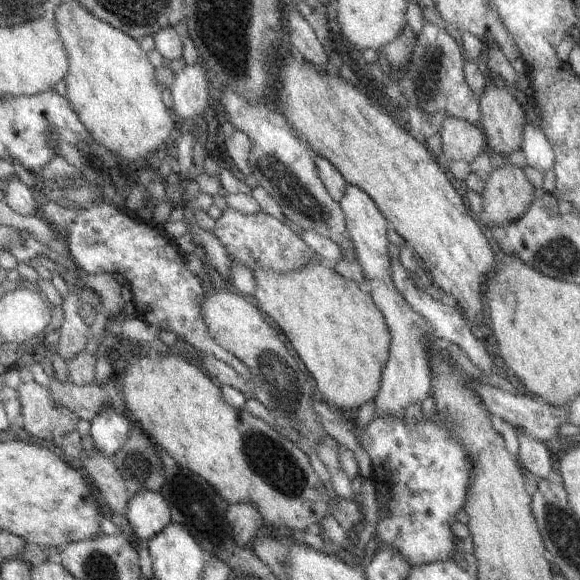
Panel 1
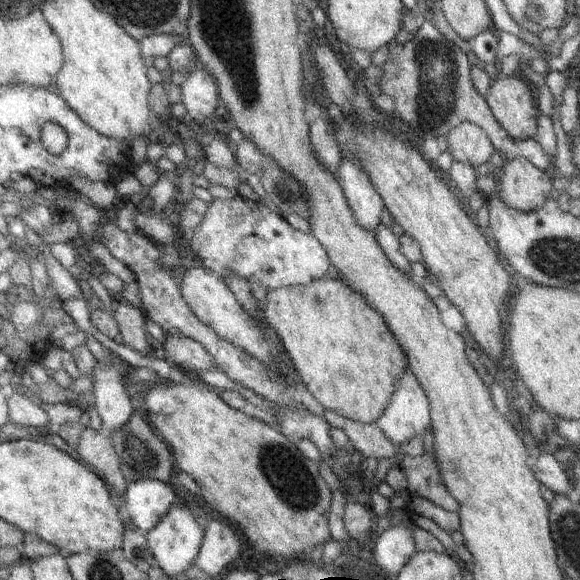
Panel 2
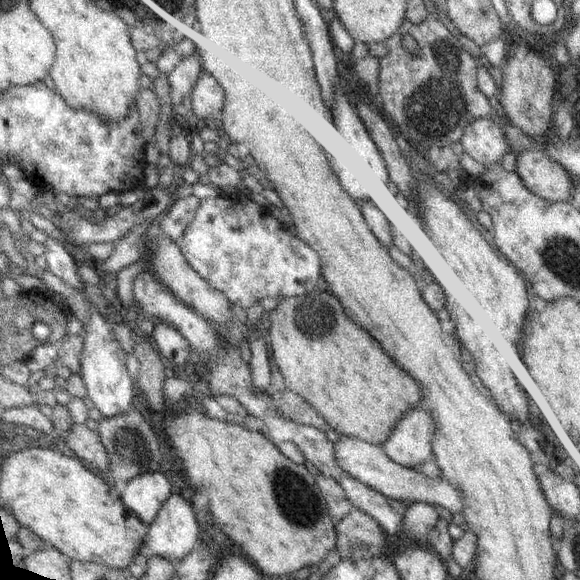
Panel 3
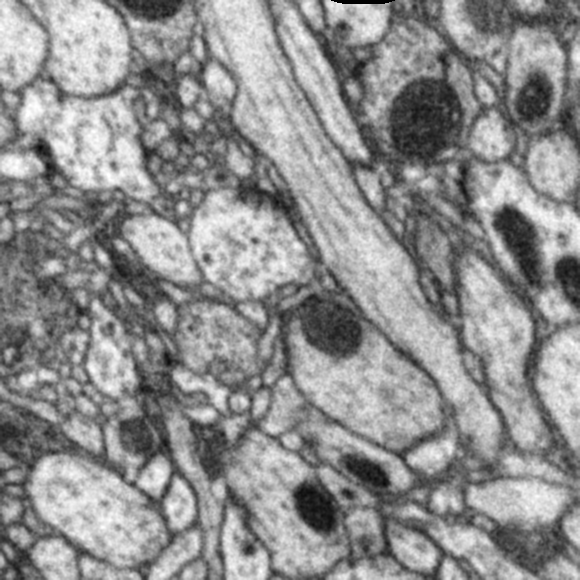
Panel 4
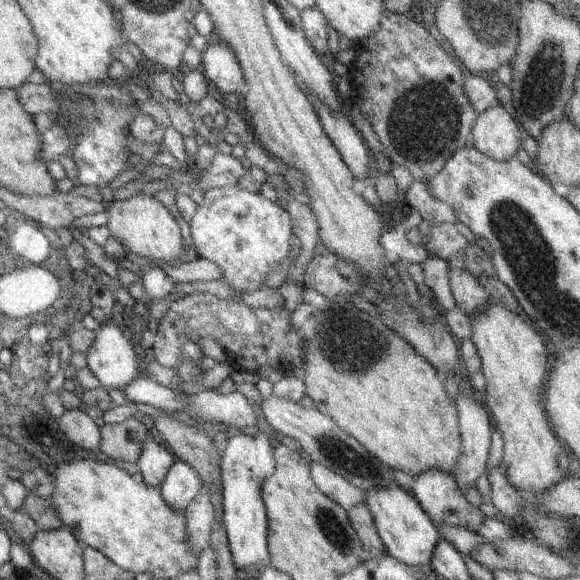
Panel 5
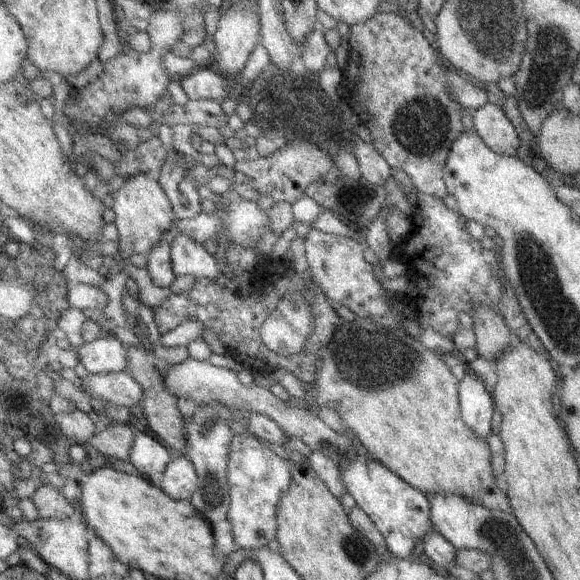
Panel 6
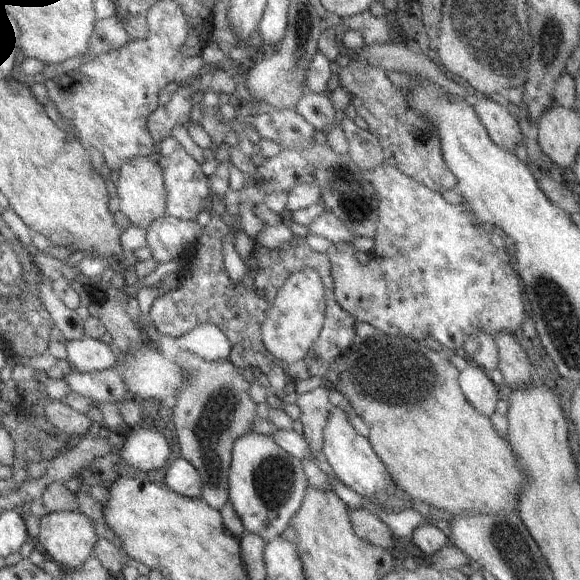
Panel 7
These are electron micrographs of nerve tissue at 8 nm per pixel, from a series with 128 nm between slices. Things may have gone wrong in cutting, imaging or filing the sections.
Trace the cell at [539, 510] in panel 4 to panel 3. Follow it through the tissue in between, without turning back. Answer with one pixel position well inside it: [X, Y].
[368, 463]

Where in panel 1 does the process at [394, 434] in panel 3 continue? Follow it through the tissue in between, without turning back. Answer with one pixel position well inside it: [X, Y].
[406, 375]

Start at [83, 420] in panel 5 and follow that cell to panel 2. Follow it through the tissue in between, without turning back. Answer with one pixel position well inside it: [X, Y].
[94, 447]

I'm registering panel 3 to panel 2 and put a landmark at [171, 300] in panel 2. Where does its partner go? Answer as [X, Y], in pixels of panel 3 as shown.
[167, 304]

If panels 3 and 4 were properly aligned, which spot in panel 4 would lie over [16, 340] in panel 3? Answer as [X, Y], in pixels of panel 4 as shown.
[21, 335]

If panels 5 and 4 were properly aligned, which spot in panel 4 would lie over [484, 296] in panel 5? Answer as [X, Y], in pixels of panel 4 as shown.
[484, 296]

